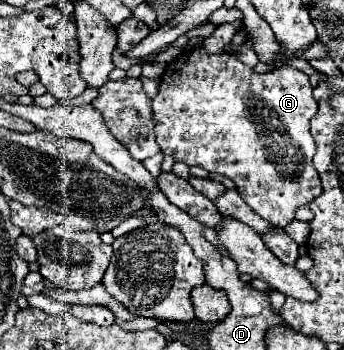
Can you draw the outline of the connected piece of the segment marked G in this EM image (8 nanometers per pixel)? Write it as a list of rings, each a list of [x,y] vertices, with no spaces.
[[[204,47],[202,49],[192,49],[192,53],[184,51],[164,69],[162,81],[160,81],[160,91],[152,99],[152,109],[154,109],[154,123],[156,123],[156,141],[158,141],[164,155],[172,155],[174,161],[186,163],[188,167],[202,167],[208,173],[230,177],[236,183],[238,193],[242,195],[242,199],[252,207],[252,211],[256,211],[260,217],[264,217],[272,225],[288,225],[290,221],[294,221],[296,207],[298,205],[308,205],[308,195],[310,195],[310,201],[312,201],[312,199],[316,199],[318,189],[322,191],[320,177],[318,177],[318,173],[316,173],[316,169],[312,165],[312,157],[316,153],[316,143],[314,143],[314,139],[310,135],[310,129],[308,129],[310,119],[316,115],[316,99],[312,97],[312,85],[308,81],[308,75],[298,71],[296,67],[284,65],[284,67],[272,69],[268,73],[258,73],[256,69],[252,69],[252,67],[244,65],[242,61],[238,61],[228,51],[212,53],[212,55],[206,53]]]

